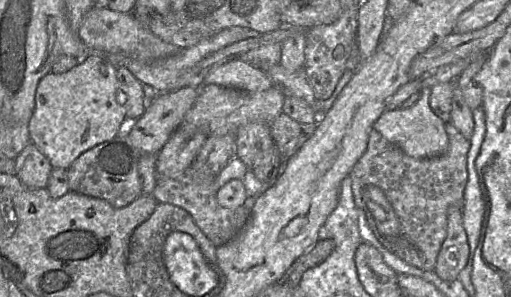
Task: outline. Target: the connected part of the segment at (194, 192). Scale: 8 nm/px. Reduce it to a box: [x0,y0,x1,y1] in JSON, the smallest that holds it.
[151,165,250,246]

